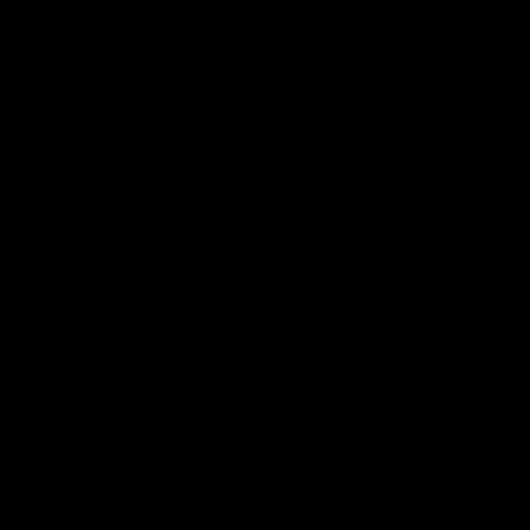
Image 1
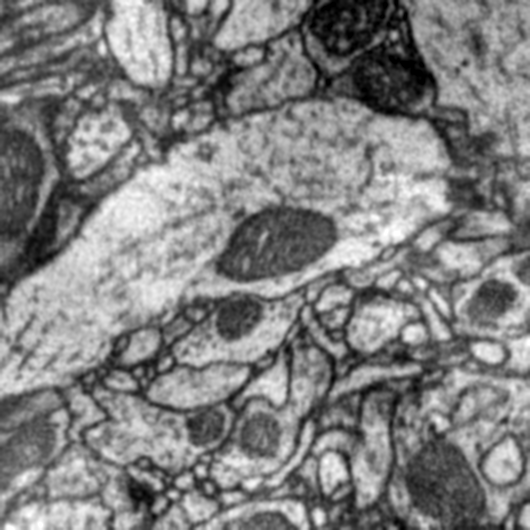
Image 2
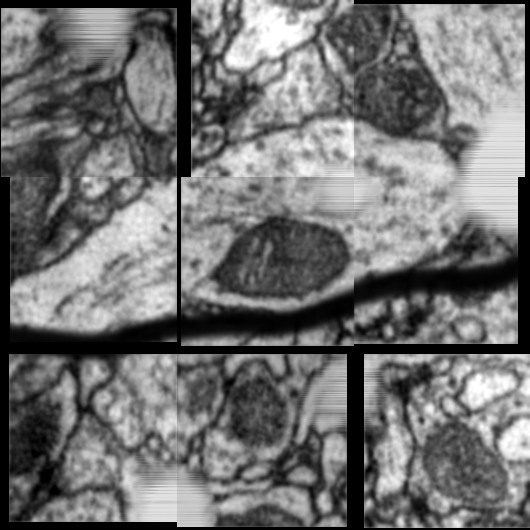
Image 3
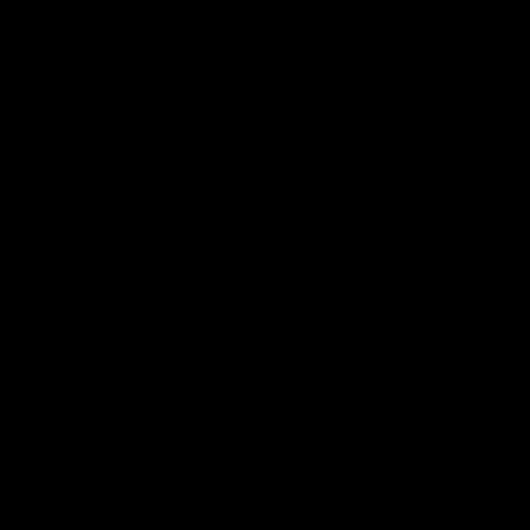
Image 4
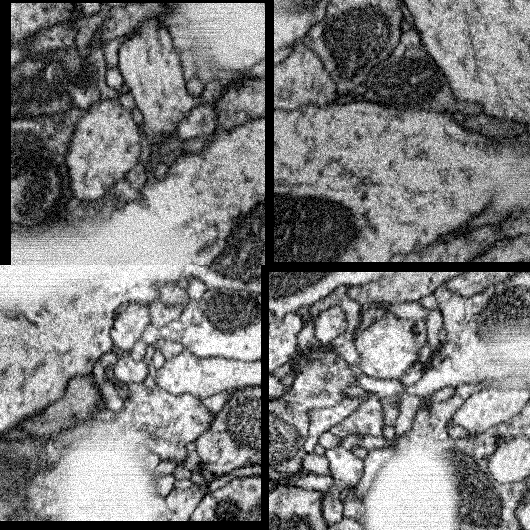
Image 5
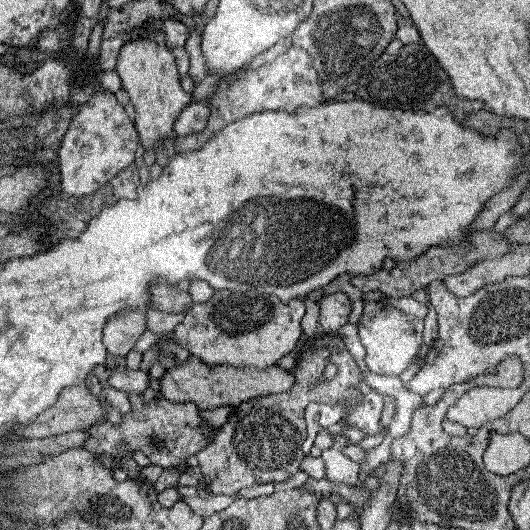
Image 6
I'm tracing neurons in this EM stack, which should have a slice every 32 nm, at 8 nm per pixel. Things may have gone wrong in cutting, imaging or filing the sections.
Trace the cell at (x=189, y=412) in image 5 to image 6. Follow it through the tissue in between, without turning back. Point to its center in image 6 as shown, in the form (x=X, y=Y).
(x=169, y=433)

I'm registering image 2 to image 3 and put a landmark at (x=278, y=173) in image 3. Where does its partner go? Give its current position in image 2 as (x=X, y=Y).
(x=264, y=151)

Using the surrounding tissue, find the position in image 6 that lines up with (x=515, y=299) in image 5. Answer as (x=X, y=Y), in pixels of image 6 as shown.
(x=506, y=300)

